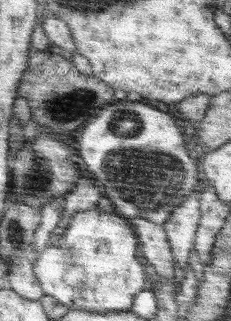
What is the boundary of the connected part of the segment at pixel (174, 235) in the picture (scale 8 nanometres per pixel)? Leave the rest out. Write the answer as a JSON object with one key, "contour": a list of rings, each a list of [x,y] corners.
{"contour":[[[200,191],[192,193],[186,197],[186,201],[177,205],[174,213],[163,225],[169,244],[174,263],[185,269],[195,242],[198,222],[200,222]]]}

